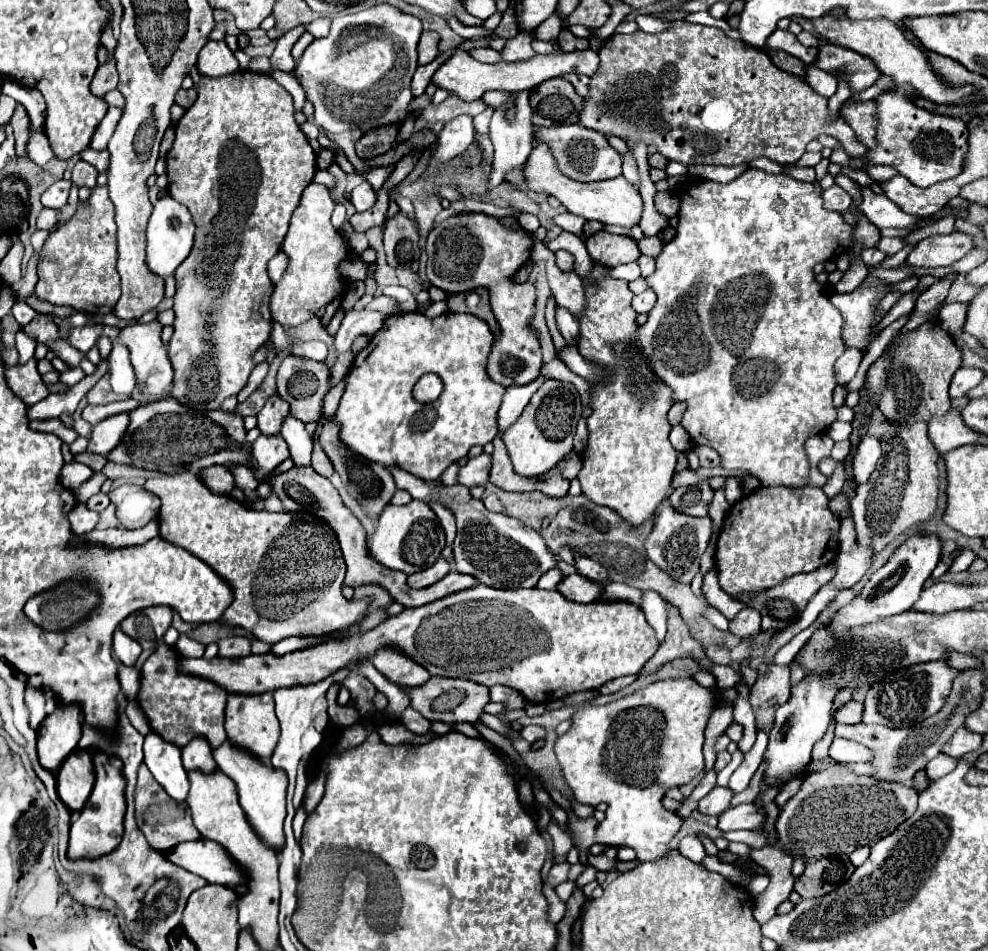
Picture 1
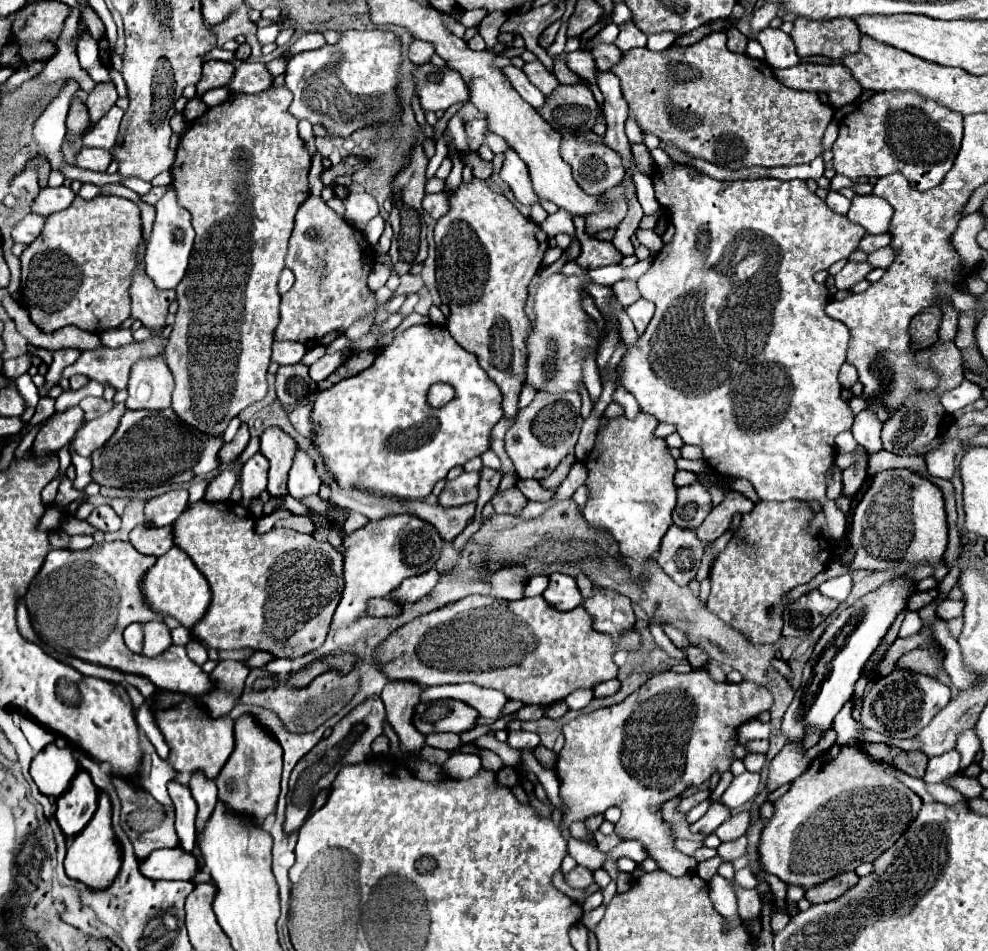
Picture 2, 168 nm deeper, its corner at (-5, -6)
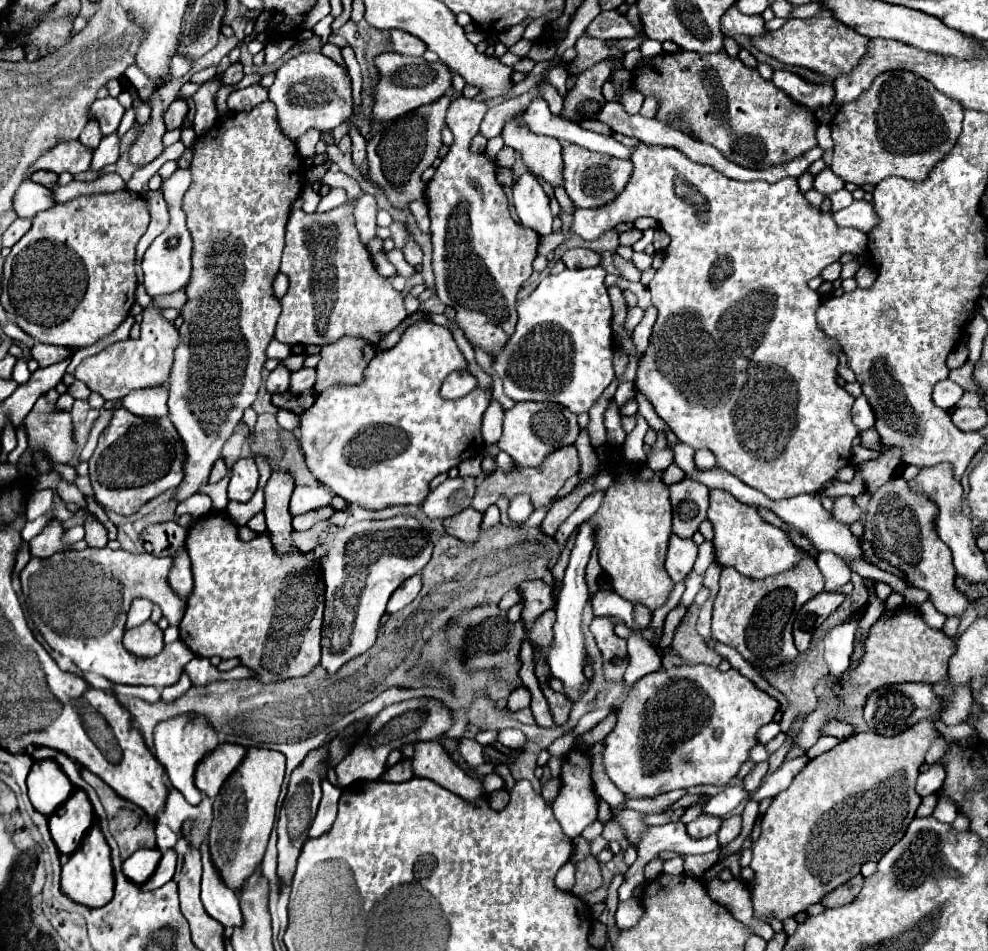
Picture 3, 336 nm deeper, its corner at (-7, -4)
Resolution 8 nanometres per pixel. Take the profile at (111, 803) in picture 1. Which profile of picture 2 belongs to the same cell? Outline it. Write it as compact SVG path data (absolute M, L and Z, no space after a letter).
M100 794L96 814L92 816L88 828L84 828L84 832L80 832L68 842L64 868L66 868L68 878L78 880L92 890L106 890L110 888L116 874L120 872L120 864L122 864L122 858L120 858L120 850L116 846L116 838L112 832L112 806L110 806L108 796Z

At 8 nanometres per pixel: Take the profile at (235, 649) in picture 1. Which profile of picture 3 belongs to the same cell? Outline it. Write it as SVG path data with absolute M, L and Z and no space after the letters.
M178 714L176 718L172 716L168 720L158 722L156 728L154 728L154 750L156 750L154 754L156 754L156 760L168 772L172 786L176 790L180 790L190 804L198 804L200 798L202 798L200 792L194 786L194 768L204 758L204 754L214 750L216 744L218 744L216 728L212 728L210 722L206 720L206 716L200 716L200 714Z

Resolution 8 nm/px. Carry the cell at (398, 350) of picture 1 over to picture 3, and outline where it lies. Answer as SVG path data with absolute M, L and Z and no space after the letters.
M420 320L420 322L414 322L412 326L408 326L400 338L400 342L392 348L392 350L386 350L386 352L378 352L372 362L368 364L368 368L364 370L364 378L360 384L350 384L350 386L344 386L344 384L336 384L336 386L330 386L328 390L324 390L312 408L308 408L302 416L300 416L300 430L302 430L302 436L300 436L300 448L306 456L306 466L308 470L322 482L326 484L332 494L336 496L342 496L346 502L358 502L362 508L386 508L386 506L392 506L392 504L422 504L426 500L426 496L430 494L430 482L432 478L436 478L438 474L442 472L448 472L450 468L458 466L464 458L468 456L476 456L478 452L482 454L484 450L484 440L482 440L482 414L484 410L490 406L490 400L492 400L492 388L480 388L476 386L472 390L472 394L468 396L462 396L458 400L444 400L440 398L438 390L440 390L440 384L442 380L450 374L450 372L456 372L456 370L468 370L468 362L464 358L464 354L458 350L452 334L444 328L444 326L436 326L428 320Z

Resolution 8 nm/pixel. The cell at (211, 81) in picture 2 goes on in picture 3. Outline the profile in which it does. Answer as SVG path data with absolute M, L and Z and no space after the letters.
M174 100L174 102L170 104L170 108L166 110L166 114L164 114L166 128L168 128L168 130L182 128L186 114L188 114L188 102L184 102L184 100Z

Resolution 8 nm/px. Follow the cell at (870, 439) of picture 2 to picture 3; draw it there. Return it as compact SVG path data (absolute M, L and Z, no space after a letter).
M864 396L856 398L856 402L854 402L854 406L852 406L852 422L854 422L854 426L856 426L860 432L874 428L876 418L874 418L874 412L872 412L872 408L870 408L870 404L866 402Z

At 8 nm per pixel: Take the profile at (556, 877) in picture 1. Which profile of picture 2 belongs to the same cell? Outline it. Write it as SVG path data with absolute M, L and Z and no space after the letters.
M576 866L572 872L568 872L564 876L564 880L572 886L572 888L588 888L592 882L594 882L594 876L588 868L584 866Z

